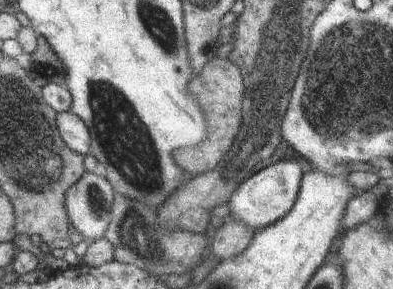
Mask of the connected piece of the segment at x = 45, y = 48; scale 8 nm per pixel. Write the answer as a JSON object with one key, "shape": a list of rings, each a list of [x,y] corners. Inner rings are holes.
{"shape":[[[38,35],[36,50],[29,59],[31,65],[26,71],[38,86],[43,88],[49,82],[65,85],[67,77],[65,64],[43,36]]]}

